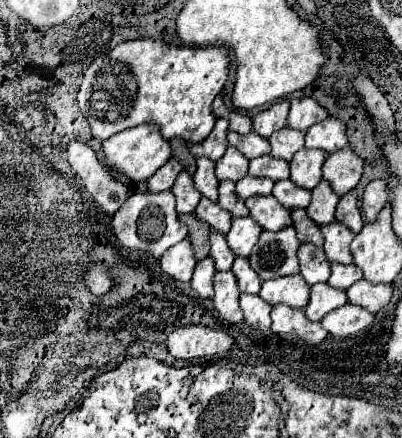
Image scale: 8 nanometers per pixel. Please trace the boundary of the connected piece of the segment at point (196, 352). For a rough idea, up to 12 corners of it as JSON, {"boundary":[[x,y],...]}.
{"boundary":[[183,326],[167,336],[177,360],[215,362],[233,346],[223,330]]}

